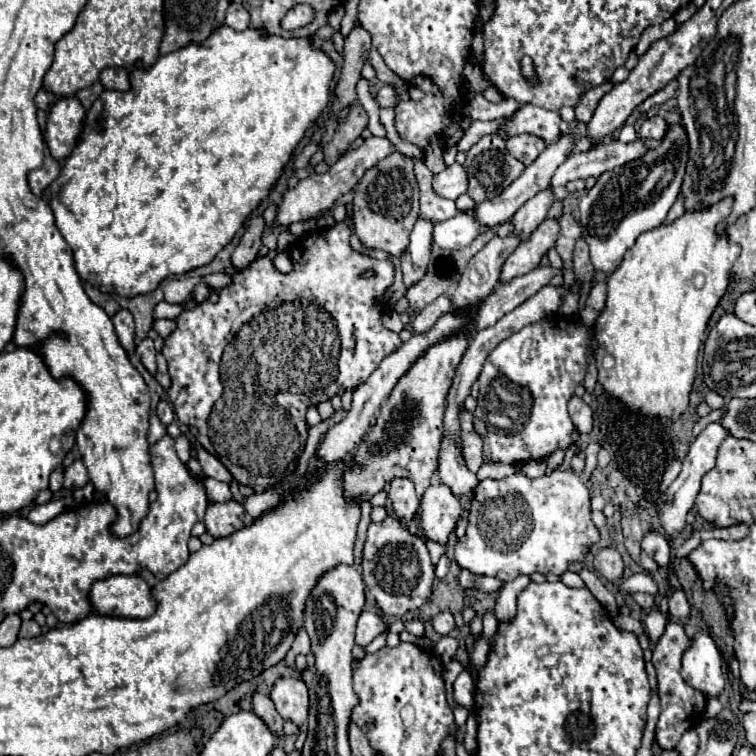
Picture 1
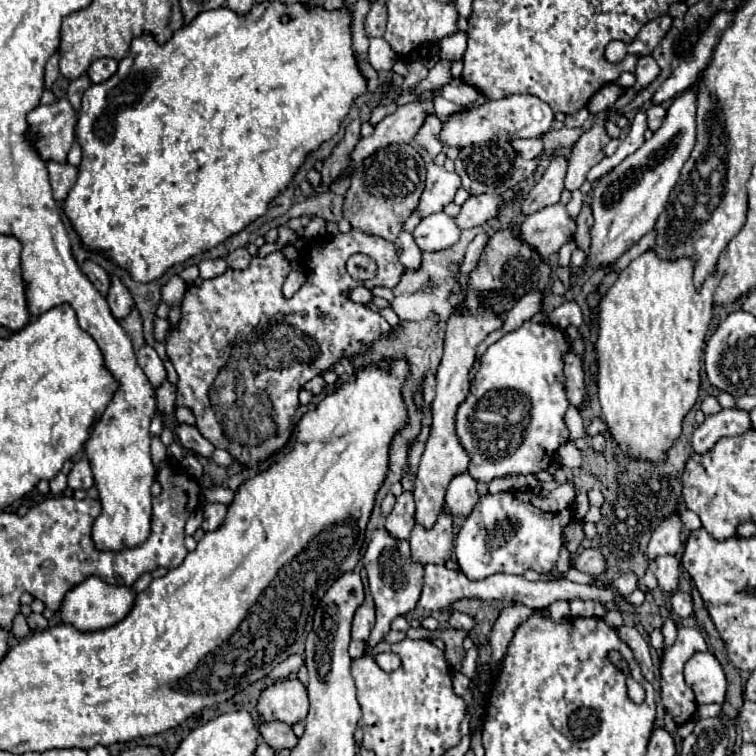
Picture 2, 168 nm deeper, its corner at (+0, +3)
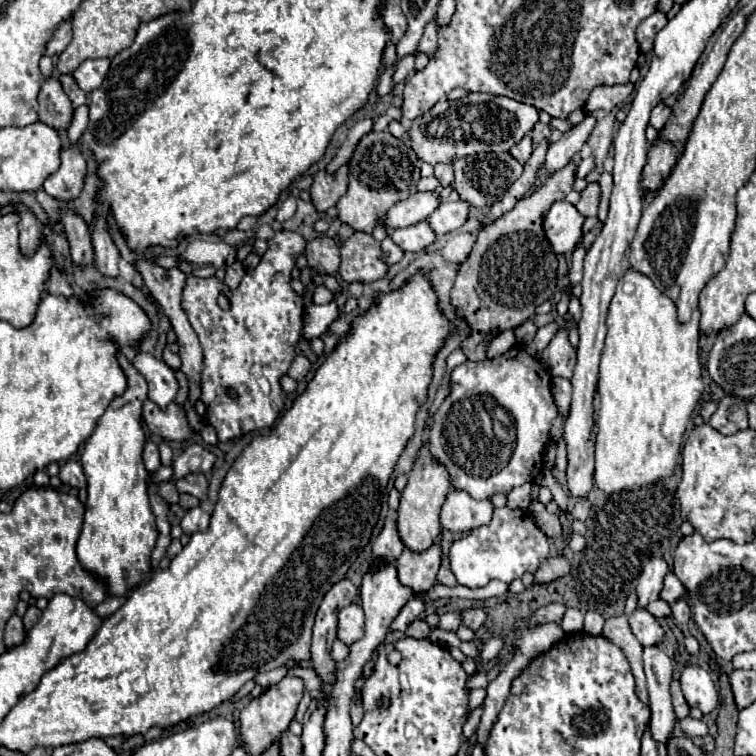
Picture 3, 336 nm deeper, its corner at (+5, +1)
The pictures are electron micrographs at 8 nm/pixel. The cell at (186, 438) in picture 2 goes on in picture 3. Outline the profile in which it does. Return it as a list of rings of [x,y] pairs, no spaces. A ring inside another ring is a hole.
[[[144,400],[142,418],[148,428],[162,438],[182,442],[192,436],[192,428],[188,426],[186,414],[176,402],[172,402],[166,410],[160,410],[152,400]]]

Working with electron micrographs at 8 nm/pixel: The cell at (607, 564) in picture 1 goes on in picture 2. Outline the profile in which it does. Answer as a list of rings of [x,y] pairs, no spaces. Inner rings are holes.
[[[587,548],[573,558],[573,568],[577,568],[583,574],[589,574],[589,576],[597,578],[597,576],[607,572],[607,560],[605,560],[601,550]]]

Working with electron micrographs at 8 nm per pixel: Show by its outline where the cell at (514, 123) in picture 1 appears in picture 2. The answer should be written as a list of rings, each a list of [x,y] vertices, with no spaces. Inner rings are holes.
[[[515,94],[503,100],[489,100],[481,108],[465,110],[461,114],[449,116],[447,122],[443,124],[441,130],[441,140],[447,146],[471,146],[471,144],[483,144],[489,140],[505,138],[505,140],[515,140],[515,138],[541,138],[545,132],[551,130],[555,122],[555,112],[551,110],[549,104],[539,100],[537,96],[531,94]]]

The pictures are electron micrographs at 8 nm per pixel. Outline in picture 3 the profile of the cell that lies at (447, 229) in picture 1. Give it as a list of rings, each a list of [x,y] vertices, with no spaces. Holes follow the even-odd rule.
[[[418,222],[414,226],[408,228],[400,228],[400,230],[392,230],[390,238],[404,250],[404,252],[420,252],[426,246],[430,246],[436,240],[436,234],[430,230],[430,226],[426,226],[424,222]]]

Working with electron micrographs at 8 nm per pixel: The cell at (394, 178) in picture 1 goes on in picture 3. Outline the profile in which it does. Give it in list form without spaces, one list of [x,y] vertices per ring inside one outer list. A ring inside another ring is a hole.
[[[368,132],[358,142],[350,162],[348,162],[348,176],[350,184],[346,194],[338,200],[338,218],[346,224],[350,224],[354,230],[370,234],[378,222],[382,220],[382,214],[394,202],[400,202],[402,198],[408,198],[416,192],[418,178],[418,166],[408,156],[408,146],[404,140],[394,138],[390,132]]]

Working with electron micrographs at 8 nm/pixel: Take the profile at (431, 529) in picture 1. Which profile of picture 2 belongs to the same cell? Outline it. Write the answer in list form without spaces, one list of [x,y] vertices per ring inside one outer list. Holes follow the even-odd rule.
[[[447,510],[439,512],[433,528],[415,522],[411,532],[411,552],[421,564],[445,564],[453,552],[453,518]]]

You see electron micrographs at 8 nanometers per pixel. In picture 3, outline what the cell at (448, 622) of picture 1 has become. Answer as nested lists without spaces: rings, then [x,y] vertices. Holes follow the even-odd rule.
[[[472,608],[472,610],[464,610],[462,612],[462,622],[466,626],[470,626],[474,632],[480,630],[480,626],[484,624],[484,620],[486,620],[486,612],[482,608]]]

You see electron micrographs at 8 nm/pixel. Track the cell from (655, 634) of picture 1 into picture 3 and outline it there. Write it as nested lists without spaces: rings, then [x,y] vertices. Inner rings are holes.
[[[650,646],[644,648],[644,672],[650,694],[650,728],[654,740],[666,742],[676,722],[672,698],[670,698],[674,662],[658,646]]]

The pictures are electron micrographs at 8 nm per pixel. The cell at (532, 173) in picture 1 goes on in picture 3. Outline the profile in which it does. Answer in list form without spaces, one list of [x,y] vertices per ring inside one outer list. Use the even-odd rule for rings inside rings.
[[[458,200],[458,202],[442,202],[430,216],[428,224],[434,230],[434,234],[442,236],[448,232],[458,230],[468,218],[468,204]]]

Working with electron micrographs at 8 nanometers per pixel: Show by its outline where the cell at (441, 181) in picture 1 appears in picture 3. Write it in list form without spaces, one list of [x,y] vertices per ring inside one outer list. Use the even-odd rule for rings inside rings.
[[[416,192],[410,194],[404,202],[396,202],[386,214],[380,226],[386,230],[392,228],[408,228],[422,220],[426,220],[440,204],[440,198],[432,192]]]

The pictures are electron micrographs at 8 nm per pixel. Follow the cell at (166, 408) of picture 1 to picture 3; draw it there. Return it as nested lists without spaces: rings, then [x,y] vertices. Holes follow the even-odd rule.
[[[146,442],[144,444],[144,452],[142,452],[142,460],[146,464],[146,470],[152,472],[156,468],[160,468],[160,456],[158,456],[158,446],[154,442]]]

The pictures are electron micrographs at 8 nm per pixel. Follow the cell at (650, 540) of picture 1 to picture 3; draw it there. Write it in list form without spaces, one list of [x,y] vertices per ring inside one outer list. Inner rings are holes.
[[[668,572],[666,574],[666,578],[664,578],[664,590],[662,590],[662,600],[664,602],[670,602],[670,604],[674,604],[676,600],[680,600],[682,598],[682,594],[684,594],[684,586],[682,586],[682,582],[672,574],[672,572]]]

